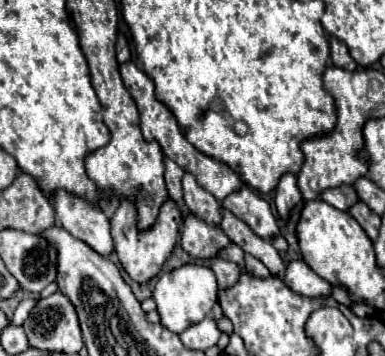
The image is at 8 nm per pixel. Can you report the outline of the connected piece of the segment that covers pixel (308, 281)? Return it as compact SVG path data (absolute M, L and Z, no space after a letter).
M292 261L286 269L286 275L282 279L292 291L304 295L304 297L320 297L330 295L330 285L318 277L304 261Z

